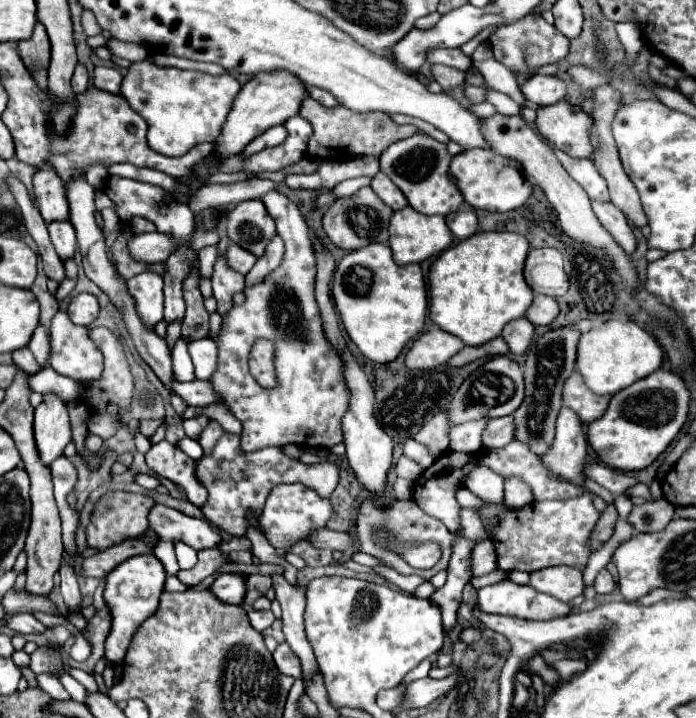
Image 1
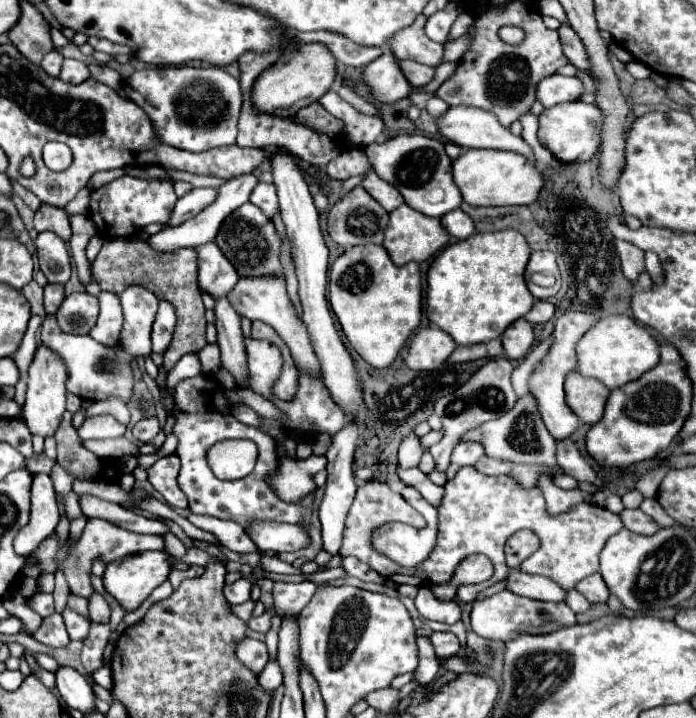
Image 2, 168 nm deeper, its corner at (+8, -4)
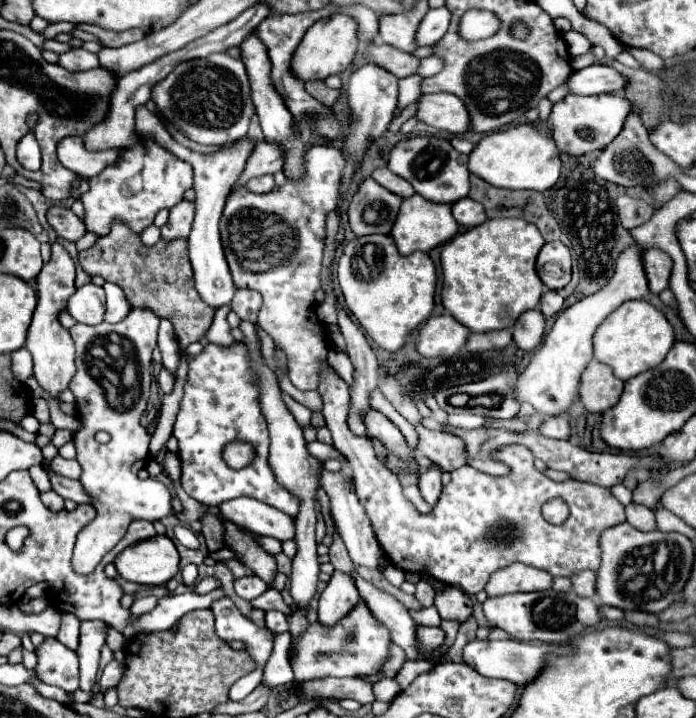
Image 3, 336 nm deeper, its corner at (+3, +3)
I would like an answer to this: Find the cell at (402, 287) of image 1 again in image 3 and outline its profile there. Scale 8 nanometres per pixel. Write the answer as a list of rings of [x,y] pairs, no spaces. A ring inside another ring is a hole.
[[[390,235],[352,239],[336,263],[336,277],[348,311],[386,351],[398,351],[406,343],[406,335],[418,329],[434,309],[436,267],[430,255],[416,251],[404,257]]]

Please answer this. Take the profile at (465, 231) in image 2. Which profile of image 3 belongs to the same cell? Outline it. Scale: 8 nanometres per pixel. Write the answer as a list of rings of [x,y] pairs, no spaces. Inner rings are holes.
[[[464,197],[456,203],[452,203],[452,213],[454,213],[454,219],[464,227],[476,227],[486,221],[486,213],[484,213],[482,203],[478,203],[470,197]]]

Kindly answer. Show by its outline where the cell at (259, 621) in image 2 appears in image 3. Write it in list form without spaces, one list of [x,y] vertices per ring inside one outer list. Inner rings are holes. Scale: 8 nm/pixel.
[[[268,611],[266,613],[266,625],[274,633],[288,633],[290,631],[290,625],[288,625],[286,615],[280,613],[280,611]]]

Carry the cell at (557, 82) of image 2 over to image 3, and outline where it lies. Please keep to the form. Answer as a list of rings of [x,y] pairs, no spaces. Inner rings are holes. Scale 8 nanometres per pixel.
[[[590,65],[580,71],[574,71],[568,79],[570,93],[578,95],[600,95],[600,93],[614,93],[626,87],[626,77],[622,77],[614,67],[606,65]]]

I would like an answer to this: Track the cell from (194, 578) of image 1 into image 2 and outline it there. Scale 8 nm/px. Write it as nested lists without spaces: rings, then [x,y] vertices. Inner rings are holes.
[[[165,534],[165,547],[167,553],[172,557],[182,557],[186,553],[186,547],[184,544],[175,536],[175,534]]]

